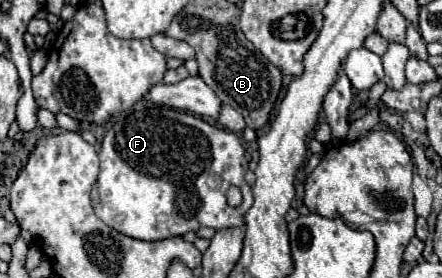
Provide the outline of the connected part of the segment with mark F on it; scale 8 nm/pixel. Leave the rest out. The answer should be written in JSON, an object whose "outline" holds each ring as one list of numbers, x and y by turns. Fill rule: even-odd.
{"outline":[[149,108,135,110,127,118,115,122,101,140,99,150,101,172,97,187,91,191,91,204,95,214,117,232,137,240,165,240,195,232,201,226,223,230,245,224,245,214,253,204,249,184,243,180,247,172,245,148,235,132,211,126,209,122,173,108],[237,186,243,194,241,206,233,208,227,204,227,190]]}

